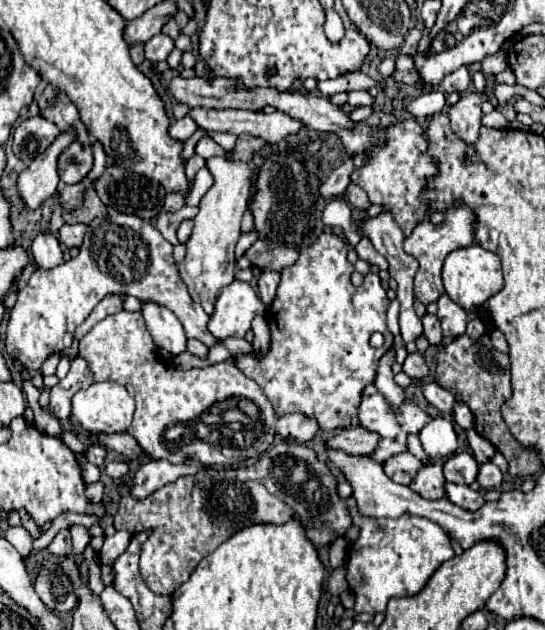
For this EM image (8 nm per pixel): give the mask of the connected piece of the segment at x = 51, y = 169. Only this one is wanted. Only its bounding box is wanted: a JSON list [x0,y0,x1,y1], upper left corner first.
[16,130,76,210]

